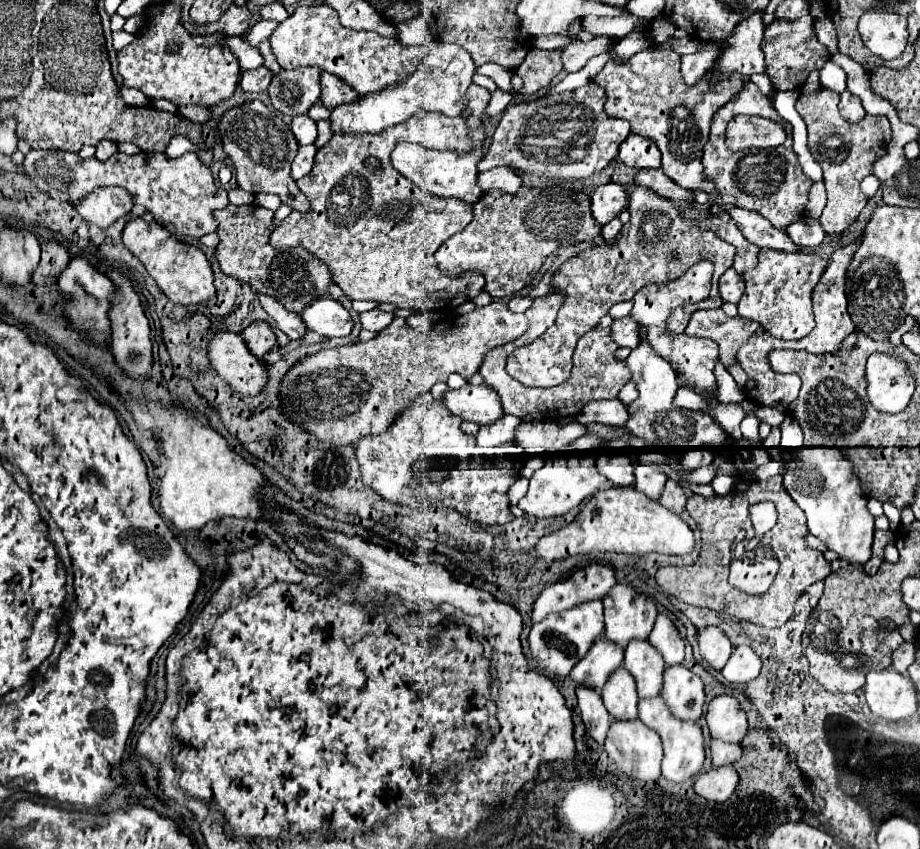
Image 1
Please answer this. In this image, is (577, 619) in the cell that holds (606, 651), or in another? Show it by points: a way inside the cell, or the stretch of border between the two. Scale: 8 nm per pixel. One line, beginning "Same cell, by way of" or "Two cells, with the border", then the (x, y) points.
Two cells, with the border (569, 677), (574, 666), (590, 651), (593, 643), (598, 638), (603, 637)

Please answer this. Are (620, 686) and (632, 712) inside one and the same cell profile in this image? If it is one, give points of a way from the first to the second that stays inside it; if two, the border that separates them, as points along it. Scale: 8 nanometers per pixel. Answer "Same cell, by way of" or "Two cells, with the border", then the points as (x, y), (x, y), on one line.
Same cell, by way of (627, 699)

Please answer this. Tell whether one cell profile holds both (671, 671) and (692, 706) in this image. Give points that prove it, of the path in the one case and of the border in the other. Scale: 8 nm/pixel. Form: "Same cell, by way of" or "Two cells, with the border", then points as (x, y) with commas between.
Same cell, by way of (699, 698)

